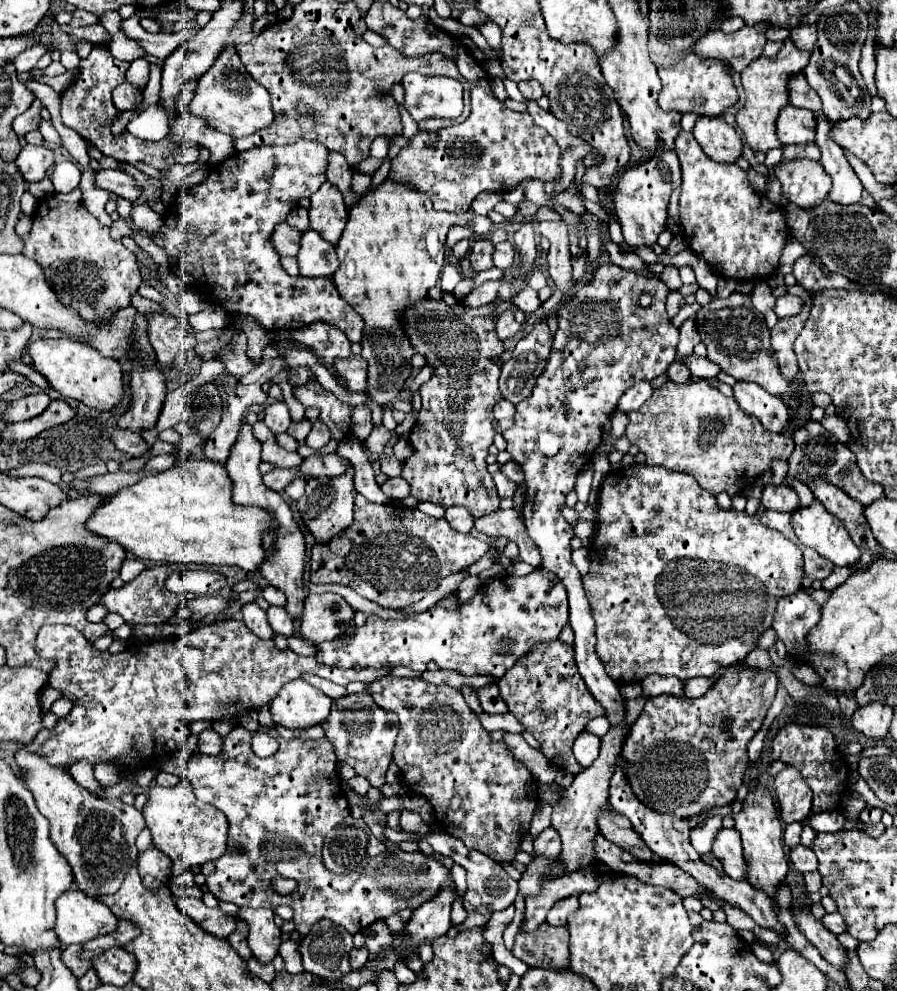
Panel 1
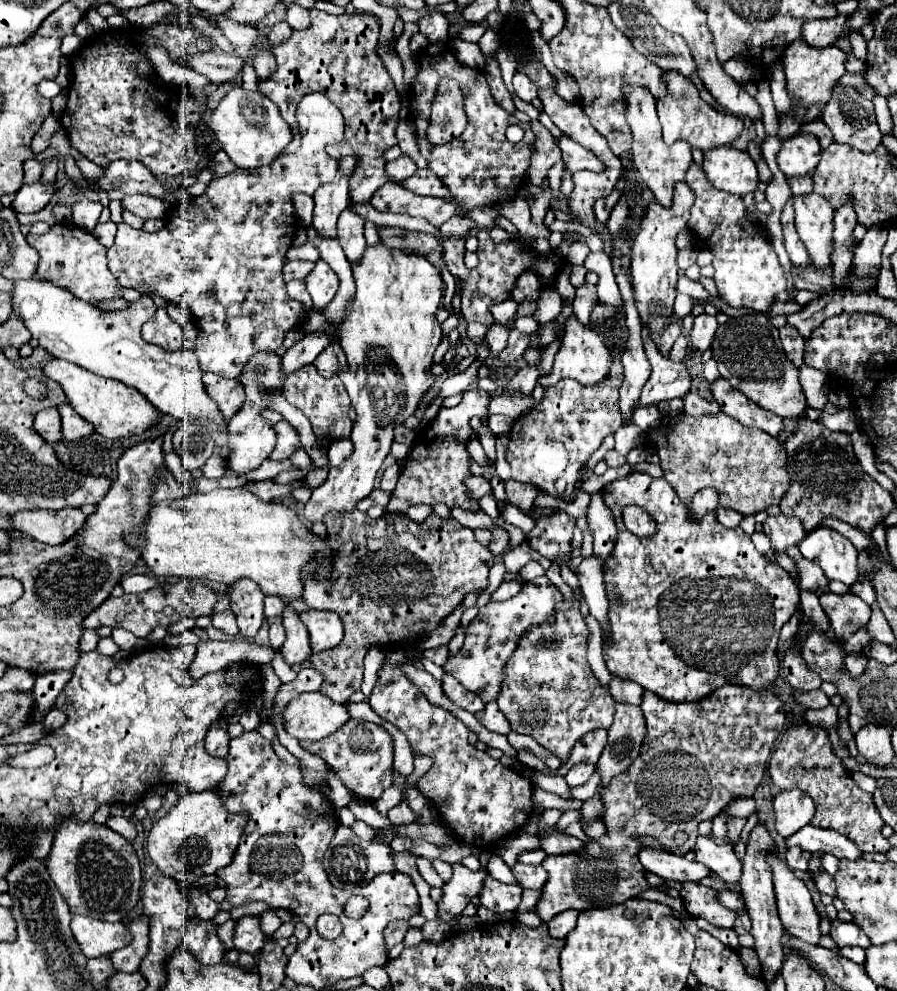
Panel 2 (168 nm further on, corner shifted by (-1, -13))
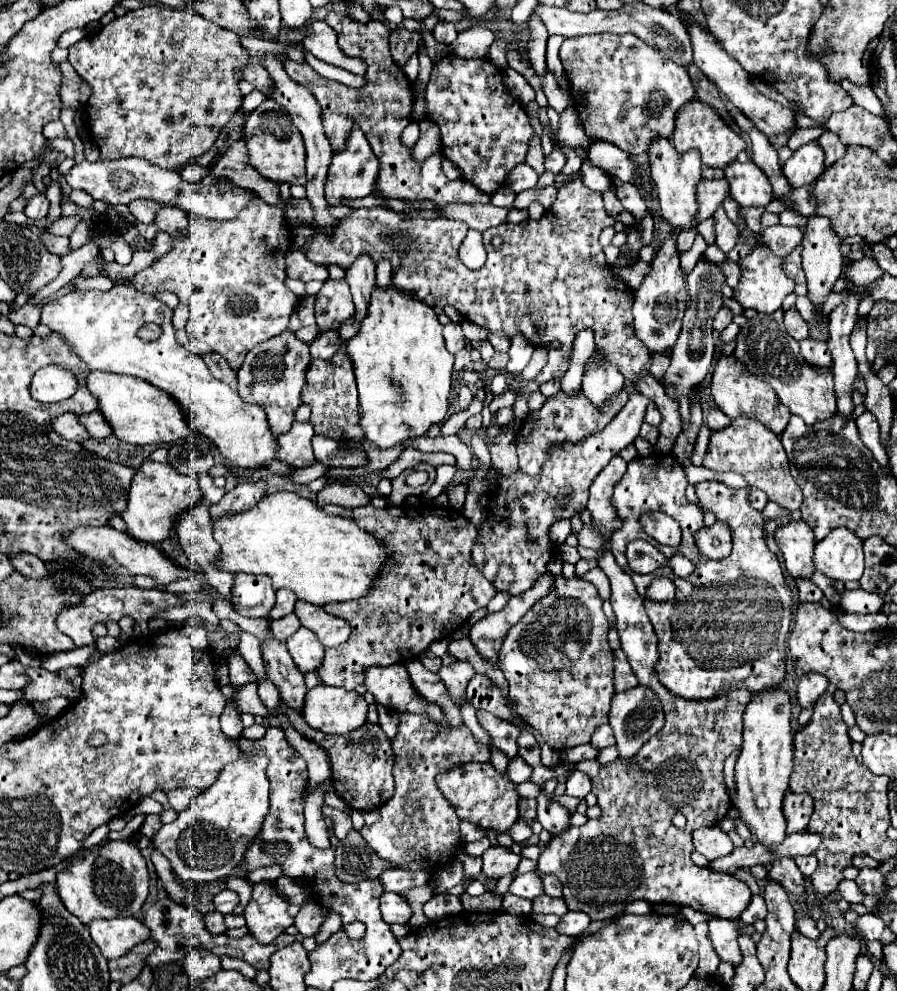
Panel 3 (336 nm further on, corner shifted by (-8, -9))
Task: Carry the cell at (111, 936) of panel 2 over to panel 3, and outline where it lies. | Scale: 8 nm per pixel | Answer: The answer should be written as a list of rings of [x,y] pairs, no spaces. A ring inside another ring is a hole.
[[[116,917],[108,921],[96,919],[88,923],[88,931],[106,959],[122,957],[134,945],[150,937],[148,927],[134,917]]]

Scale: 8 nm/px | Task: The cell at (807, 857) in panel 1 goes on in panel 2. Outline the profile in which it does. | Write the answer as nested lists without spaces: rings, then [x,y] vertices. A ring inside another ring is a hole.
[[[823,871],[821,875],[817,875],[817,879],[813,879],[813,883],[815,883],[815,887],[817,887],[821,893],[827,893],[827,895],[835,897],[837,885],[835,885],[835,881],[833,881],[833,877],[831,877],[829,873]]]

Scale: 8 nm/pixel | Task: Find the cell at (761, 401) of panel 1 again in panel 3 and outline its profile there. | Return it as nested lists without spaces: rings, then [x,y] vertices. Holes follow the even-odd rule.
[[[720,357],[718,359],[718,365],[714,369],[714,375],[712,375],[712,383],[710,383],[710,389],[712,389],[712,397],[716,401],[716,407],[726,413],[730,419],[736,419],[740,415],[744,417],[752,417],[752,419],[760,419],[768,429],[772,429],[774,433],[782,433],[788,419],[790,419],[790,411],[788,407],[784,407],[776,393],[772,391],[772,387],[768,387],[768,383],[764,383],[762,379],[754,377],[752,373],[748,373],[742,363],[736,361],[736,357]]]

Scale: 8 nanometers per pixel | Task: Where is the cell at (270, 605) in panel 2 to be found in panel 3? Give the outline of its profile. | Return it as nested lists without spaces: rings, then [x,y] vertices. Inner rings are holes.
[[[278,589],[278,591],[276,591],[276,603],[274,603],[272,611],[270,611],[270,619],[280,619],[280,617],[292,613],[296,601],[298,601],[298,599],[296,599],[296,595],[294,595],[292,591],[288,591],[288,589]]]

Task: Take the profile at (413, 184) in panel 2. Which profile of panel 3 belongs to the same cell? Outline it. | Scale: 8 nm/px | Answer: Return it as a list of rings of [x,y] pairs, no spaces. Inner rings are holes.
[[[328,13],[326,21],[338,33],[338,45],[348,57],[358,57],[368,63],[368,71],[364,73],[366,85],[360,89],[350,89],[338,81],[330,81],[320,77],[306,59],[292,61],[284,59],[284,71],[296,83],[308,87],[308,91],[316,97],[322,107],[322,123],[324,133],[328,135],[332,153],[340,151],[348,139],[348,131],[352,125],[360,125],[364,135],[380,159],[380,175],[376,181],[376,191],[386,199],[430,199],[436,205],[452,205],[452,203],[490,203],[490,197],[484,191],[478,191],[472,183],[458,179],[450,181],[442,169],[440,159],[442,153],[432,155],[432,159],[424,163],[416,163],[410,157],[410,149],[402,147],[400,135],[404,127],[412,121],[412,87],[402,67],[394,63],[388,49],[388,33],[390,27],[384,21],[372,19],[368,23],[354,21],[350,15]]]

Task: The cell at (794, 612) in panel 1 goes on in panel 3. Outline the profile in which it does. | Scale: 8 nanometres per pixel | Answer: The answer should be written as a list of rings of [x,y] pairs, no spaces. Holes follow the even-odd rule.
[[[802,675],[798,683],[798,703],[800,707],[812,707],[814,701],[828,689],[828,679],[824,675]]]

